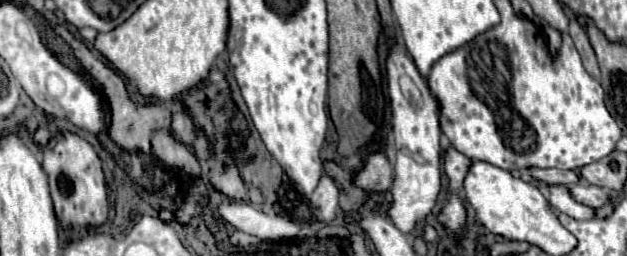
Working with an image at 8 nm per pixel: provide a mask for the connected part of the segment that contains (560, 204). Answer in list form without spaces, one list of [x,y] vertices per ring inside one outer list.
[[[548,184],[548,202],[558,210],[564,212],[576,220],[590,220],[594,218],[594,208],[584,206],[568,194],[568,186],[564,184]]]

